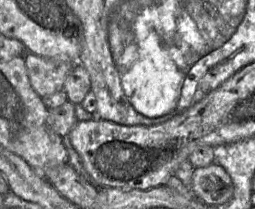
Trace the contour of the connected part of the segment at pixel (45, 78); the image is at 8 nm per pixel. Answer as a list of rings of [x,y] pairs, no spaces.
[[[30,52],[24,54],[30,84],[40,97],[51,95],[63,90],[64,82],[73,63],[35,55]]]

